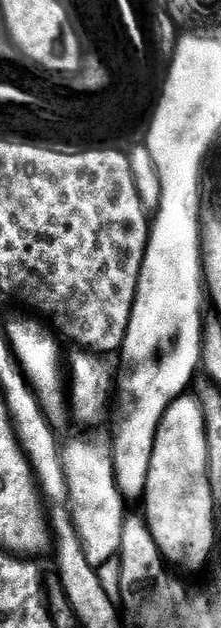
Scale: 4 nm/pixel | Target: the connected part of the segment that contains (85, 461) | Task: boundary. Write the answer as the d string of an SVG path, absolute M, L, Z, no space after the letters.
M110 432L91 433L88 437L75 437L68 445L61 449L63 458L63 470L65 471L65 483L67 484L67 505L71 511L71 521L83 544L85 559L96 567L103 567L107 560L114 558L121 547L121 531L125 520L123 513L124 498L119 494L119 488L115 482L115 460L111 454L113 437Z

